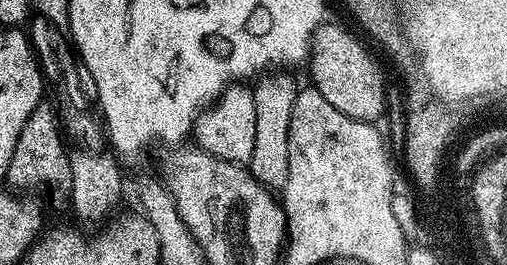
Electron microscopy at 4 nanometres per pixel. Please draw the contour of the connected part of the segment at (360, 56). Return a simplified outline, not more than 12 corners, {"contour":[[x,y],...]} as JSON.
{"contour":[[331,21],[311,39],[314,90],[345,117],[375,123],[383,71]]}

